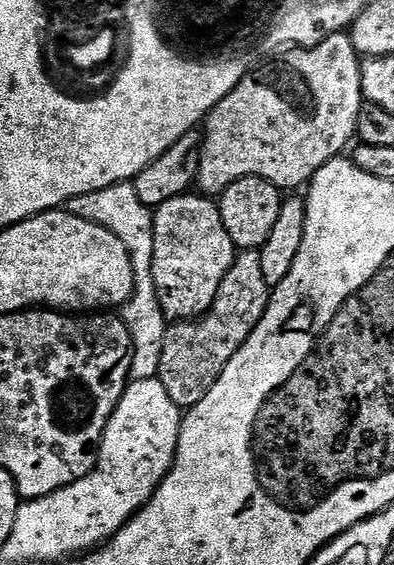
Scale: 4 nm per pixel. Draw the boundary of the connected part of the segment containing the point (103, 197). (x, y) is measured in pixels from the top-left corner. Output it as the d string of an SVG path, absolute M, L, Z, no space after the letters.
M126 182L112 184L103 190L83 194L79 198L71 198L67 210L72 216L78 216L87 222L95 222L111 230L111 234L115 234L119 242L127 246L129 256L133 260L133 297L126 304L121 305L119 315L121 321L127 326L133 343L133 361L129 378L130 380L157 378L159 361L163 358L163 338L167 338L167 321L163 306L159 302L159 294L153 277L154 209L143 206L143 202L139 200L139 194L135 194L135 186L131 182Z

